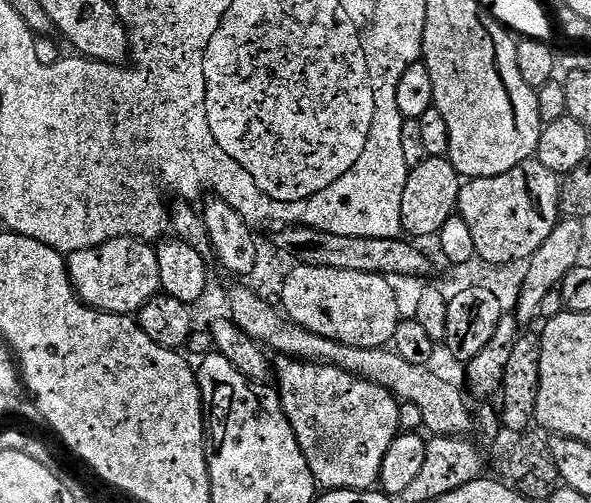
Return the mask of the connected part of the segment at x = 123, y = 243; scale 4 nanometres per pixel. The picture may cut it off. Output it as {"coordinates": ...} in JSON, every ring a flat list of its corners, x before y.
{"coordinates":[[111,238,101,246,76,250,67,255,66,263,77,296,107,314,139,315,143,306,161,293,155,249,139,238]]}

